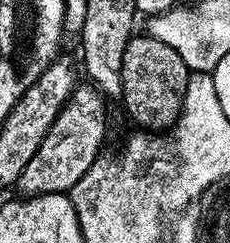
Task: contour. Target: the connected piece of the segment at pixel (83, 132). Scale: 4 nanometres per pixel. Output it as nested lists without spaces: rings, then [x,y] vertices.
[[[93,85],[75,86],[70,99],[62,107],[52,121],[52,129],[48,129],[48,137],[40,141],[40,149],[33,155],[32,161],[24,165],[24,173],[20,173],[16,184],[23,196],[61,195],[69,193],[88,173],[90,166],[103,154],[102,142],[106,139],[106,106],[107,100],[101,91]]]

